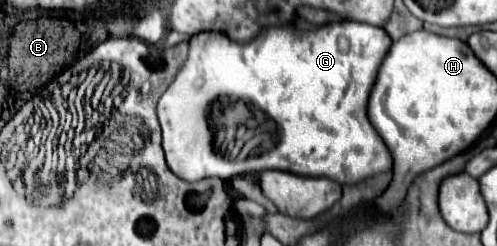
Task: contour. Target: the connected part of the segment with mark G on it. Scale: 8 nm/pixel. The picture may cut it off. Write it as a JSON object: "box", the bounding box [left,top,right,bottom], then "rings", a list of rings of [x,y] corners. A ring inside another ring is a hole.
{"box":[158,22,392,184],"rings":[[[334,22],[314,30],[300,30],[294,24],[268,26],[244,44],[234,42],[220,32],[196,34],[190,38],[190,54],[186,62],[158,100],[158,120],[164,138],[162,146],[170,170],[178,178],[192,182],[192,172],[214,172],[214,176],[230,180],[240,174],[276,168],[302,176],[326,176],[340,184],[356,184],[368,176],[386,172],[392,166],[392,156],[366,116],[366,102],[390,44],[392,40],[382,28],[366,22]],[[220,96],[256,104],[274,120],[280,136],[276,138],[272,134],[268,148],[260,148],[260,154],[256,156],[248,156],[244,160],[224,160],[224,156],[218,156],[214,150],[212,129],[206,118],[210,104]]]}

